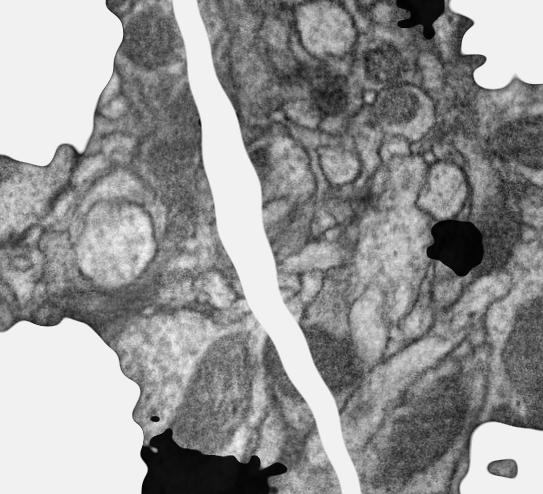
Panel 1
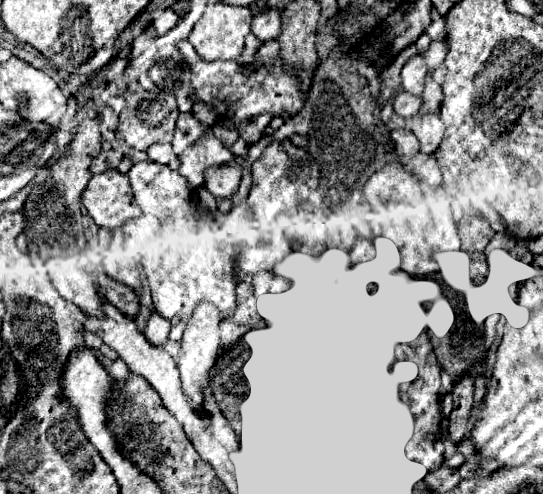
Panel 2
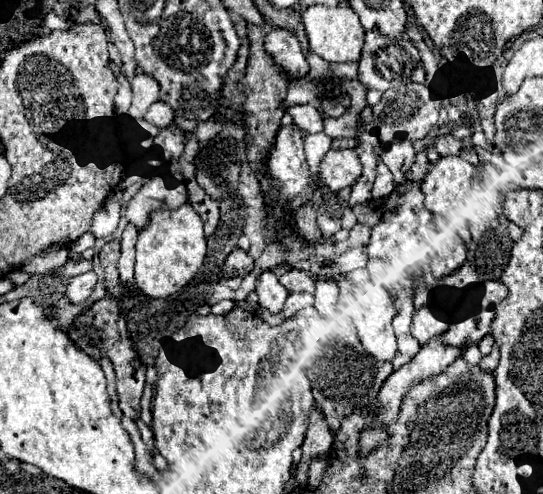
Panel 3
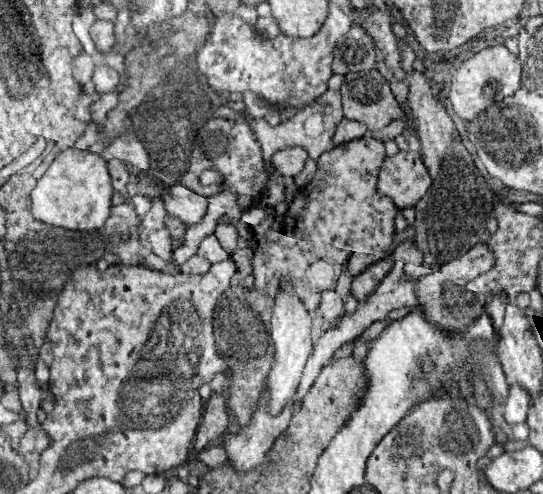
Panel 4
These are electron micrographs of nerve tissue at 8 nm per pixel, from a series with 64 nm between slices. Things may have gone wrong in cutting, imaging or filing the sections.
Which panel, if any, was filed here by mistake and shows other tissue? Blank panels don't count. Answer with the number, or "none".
none

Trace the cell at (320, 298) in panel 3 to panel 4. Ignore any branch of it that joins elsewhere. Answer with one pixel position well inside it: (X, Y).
(225, 233)

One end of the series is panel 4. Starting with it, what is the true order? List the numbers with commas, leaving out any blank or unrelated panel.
4, 2, 1, 3

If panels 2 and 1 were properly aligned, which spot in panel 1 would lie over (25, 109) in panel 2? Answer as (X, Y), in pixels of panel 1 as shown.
(527, 102)

